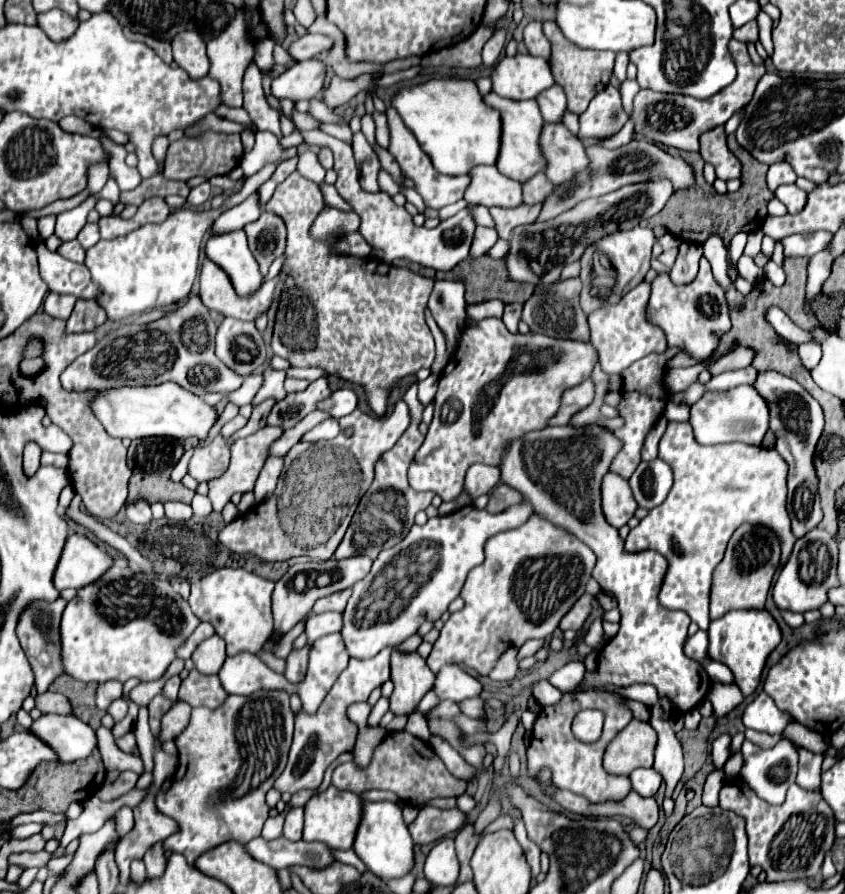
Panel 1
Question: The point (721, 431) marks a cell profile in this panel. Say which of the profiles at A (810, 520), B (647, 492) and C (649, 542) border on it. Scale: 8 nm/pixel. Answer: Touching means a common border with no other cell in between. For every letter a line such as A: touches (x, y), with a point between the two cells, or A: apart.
A: touches (764, 402)
B: apart
C: touches (720, 443)

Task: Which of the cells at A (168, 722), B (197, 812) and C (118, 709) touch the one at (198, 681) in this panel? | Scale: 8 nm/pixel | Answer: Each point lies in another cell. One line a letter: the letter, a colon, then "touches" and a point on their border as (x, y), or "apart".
A: touches (186, 702)
B: touches (211, 708)
C: apart

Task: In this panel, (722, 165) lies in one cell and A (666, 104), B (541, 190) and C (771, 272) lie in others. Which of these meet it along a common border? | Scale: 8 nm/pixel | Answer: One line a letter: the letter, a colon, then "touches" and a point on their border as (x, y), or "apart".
A: touches (706, 131)
B: apart
C: apart

